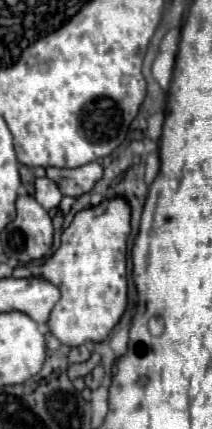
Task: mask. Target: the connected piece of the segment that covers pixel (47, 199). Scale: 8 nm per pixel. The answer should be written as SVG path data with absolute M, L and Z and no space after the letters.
M37 178L35 180L35 200L45 210L57 208L61 198L63 198L63 194L59 192L59 188L57 188L57 184L53 180L49 180L49 178Z

